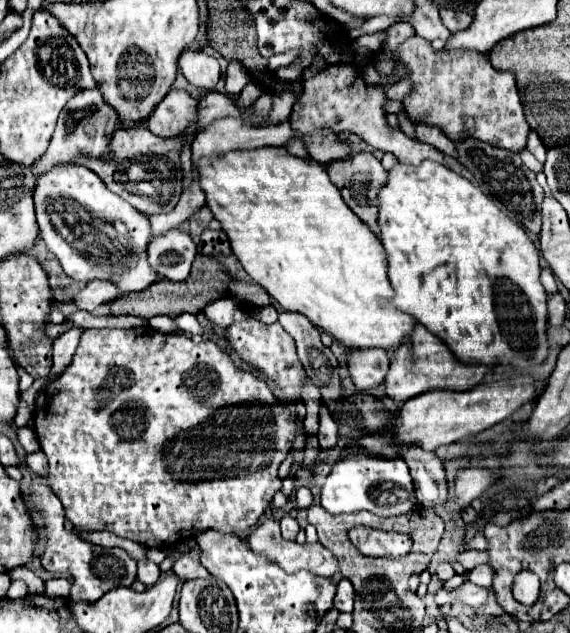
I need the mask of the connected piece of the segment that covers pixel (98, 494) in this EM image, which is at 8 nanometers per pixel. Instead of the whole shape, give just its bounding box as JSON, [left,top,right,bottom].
[33,326,299,548]

